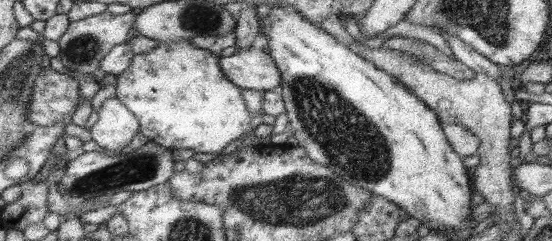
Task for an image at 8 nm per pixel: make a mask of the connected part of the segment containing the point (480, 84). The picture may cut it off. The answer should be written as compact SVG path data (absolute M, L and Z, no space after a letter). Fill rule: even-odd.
M345 43L345 45L351 51L355 51L357 55L361 55L363 59L367 59L369 63L373 63L375 69L387 73L393 81L405 85L407 91L411 91L419 101L425 103L425 107L429 107L437 115L439 123L463 125L479 137L477 153L479 153L481 161L479 161L479 167L471 171L473 189L477 193L481 193L487 203L497 205L497 211L493 213L495 225L501 225L507 219L515 219L513 207L511 207L511 183L509 183L509 173L511 173L513 161L509 159L509 151L507 151L507 141L511 139L509 127L513 123L513 115L511 115L511 103L507 103L501 95L501 85L495 81L489 81L489 77L485 77L485 75L475 75L469 81L451 79L449 75L429 69L429 65L419 61L415 55L395 51L385 45L381 45L381 47L367 47L363 43L361 45Z

